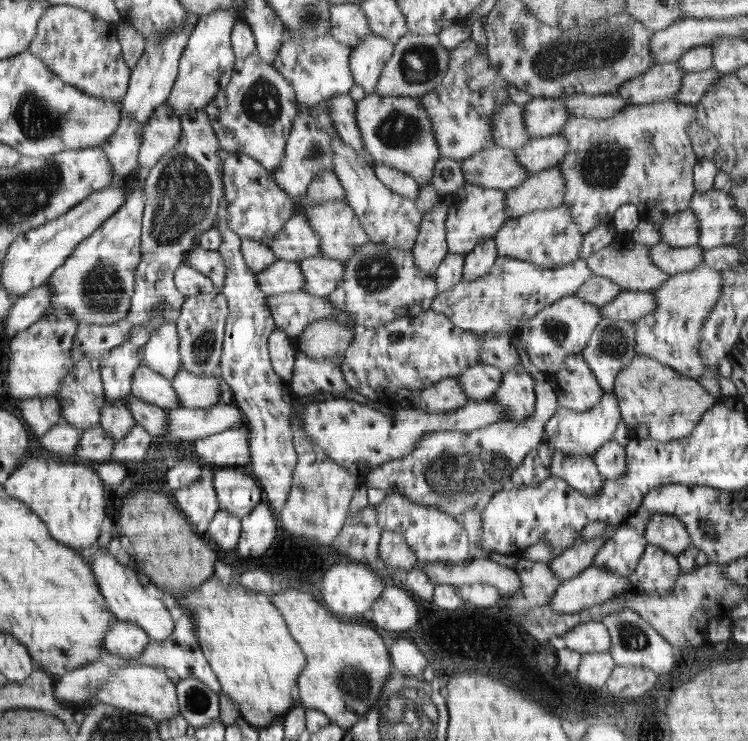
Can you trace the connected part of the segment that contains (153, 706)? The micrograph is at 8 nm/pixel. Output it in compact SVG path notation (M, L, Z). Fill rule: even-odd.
M129 662L126 667L113 673L113 676L101 687L94 697L109 707L136 712L138 715L150 716L153 720L170 721L181 716L181 704L177 696L177 686L156 667L140 665L139 662Z

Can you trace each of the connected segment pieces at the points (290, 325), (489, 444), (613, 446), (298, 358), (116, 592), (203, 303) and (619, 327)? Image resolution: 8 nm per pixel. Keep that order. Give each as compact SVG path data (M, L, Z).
M306 291L284 292L277 296L267 295L265 304L276 326L284 329L290 338L298 337L308 323L320 319L336 319L354 331L362 329L354 322L354 318L333 308L325 298L313 296Z
M521 344L521 347L519 346L517 349L523 368L534 378L536 400L535 412L532 418L524 420L524 422L502 420L467 433L450 430L424 434L416 442L414 452L410 452L403 459L394 460L373 468L367 476L366 485L368 485L368 488L381 488L385 491L388 490L388 492L404 494L414 504L436 506L438 510L449 513L450 516L454 516L457 519L462 515L462 512L466 512L472 506L486 506L492 495L502 490L502 484L510 480L510 474L516 472L516 467L522 463L522 459L526 458L526 455L530 454L533 448L536 448L545 439L546 421L550 419L559 407L558 401L556 401L556 393L550 388L549 378L530 362L530 358L524 352L524 344Z
M616 440L601 447L596 453L592 454L598 472L605 480L618 480L626 474L626 452L624 446L620 446Z
M295 352L295 365L292 371L292 378L288 381L293 389L294 395L298 397L308 396L308 398L320 399L320 394L325 392L329 394L330 398L345 397L348 390L352 388L348 386L344 380L343 362L336 362L334 358L324 358L324 360L316 360L310 358L306 352Z
M99 547L85 551L82 554L86 556L86 561L92 565L96 583L98 583L102 595L104 595L106 605L108 605L110 611L114 612L117 620L136 623L148 633L151 641L164 643L169 640L169 637L173 636L174 620L164 603L164 599L152 598L146 592L146 587L138 581L136 572L116 560L109 551L106 552L106 550Z
M214 289L209 293L185 298L181 313L176 320L178 336L181 337L181 370L188 370L196 376L210 376L214 370L218 370L228 318L228 302L220 290Z
M602 319L597 324L592 338L586 343L586 348L582 349L582 358L586 360L592 374L596 377L598 385L604 392L615 394L614 384L622 368L629 366L637 356L637 333L635 322L628 320Z

